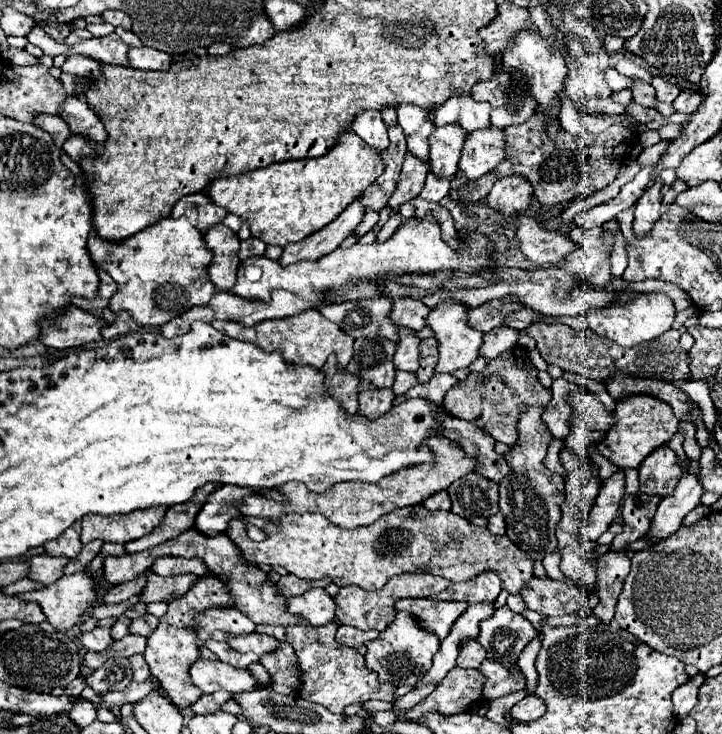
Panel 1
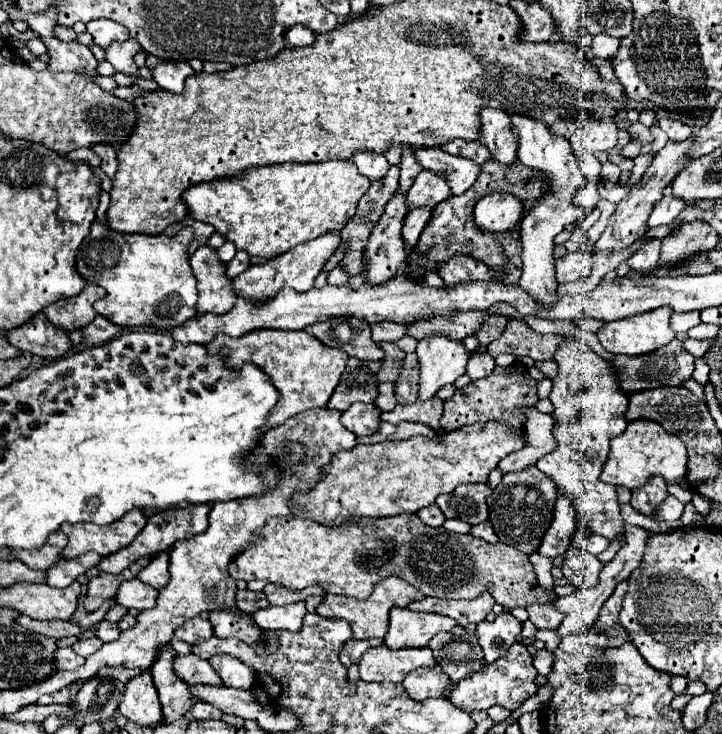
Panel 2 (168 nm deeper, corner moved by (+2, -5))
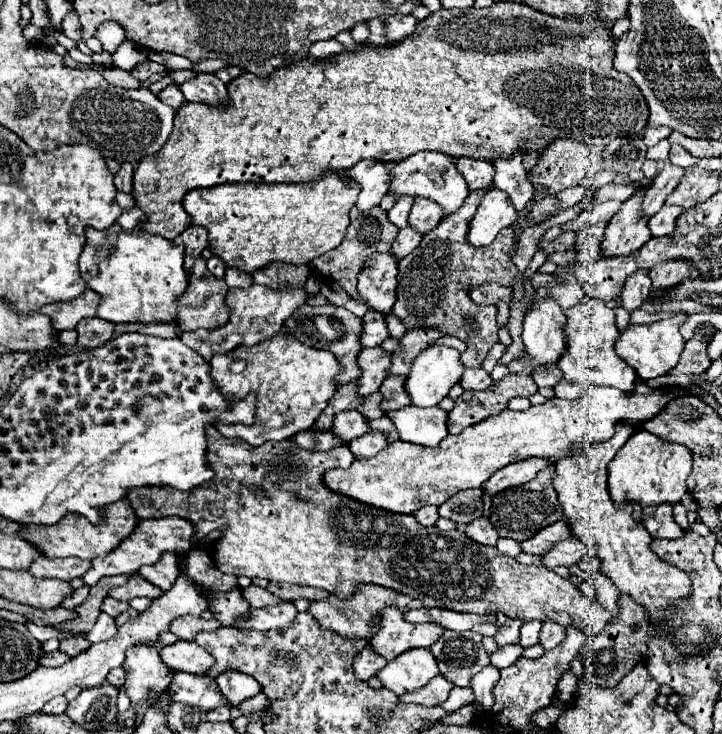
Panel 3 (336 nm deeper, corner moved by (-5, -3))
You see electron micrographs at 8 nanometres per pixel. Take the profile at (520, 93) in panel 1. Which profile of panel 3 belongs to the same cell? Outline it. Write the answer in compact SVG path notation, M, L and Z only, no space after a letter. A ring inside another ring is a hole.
M514 153L508 159L496 159L494 165L494 187L506 191L516 211L522 211L532 199L532 183L528 181L528 173L522 167L522 153Z

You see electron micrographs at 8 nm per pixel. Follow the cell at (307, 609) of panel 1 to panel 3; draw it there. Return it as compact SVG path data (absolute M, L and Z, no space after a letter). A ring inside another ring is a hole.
M278 603L274 607L254 609L252 619L238 623L238 629L258 629L258 631L288 629L288 627L294 627L296 615L298 615L298 611L292 603Z

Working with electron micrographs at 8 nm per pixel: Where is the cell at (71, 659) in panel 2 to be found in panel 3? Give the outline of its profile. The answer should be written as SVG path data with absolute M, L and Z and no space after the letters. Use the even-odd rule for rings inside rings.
M54 651L54 653L46 653L46 657L40 659L40 665L46 665L46 667L58 667L58 665L64 665L66 661L70 661L70 657L66 657L66 653Z

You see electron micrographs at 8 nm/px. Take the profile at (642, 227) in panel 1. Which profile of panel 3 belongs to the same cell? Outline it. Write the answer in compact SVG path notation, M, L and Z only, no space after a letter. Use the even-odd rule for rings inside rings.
M638 269L636 273L632 273L624 287L622 287L622 307L630 313L634 309L638 309L648 297L650 297L650 287L652 287L652 279L648 277L646 269Z

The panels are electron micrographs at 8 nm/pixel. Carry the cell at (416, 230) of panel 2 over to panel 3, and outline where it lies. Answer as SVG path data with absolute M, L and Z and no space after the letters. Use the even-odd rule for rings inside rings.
M408 225L408 227L400 229L400 233L398 233L396 241L392 243L392 249L390 249L390 251L392 251L398 259L402 259L402 257L406 257L410 251L414 251L414 249L420 245L420 241L422 241L422 233L416 231L412 225Z

